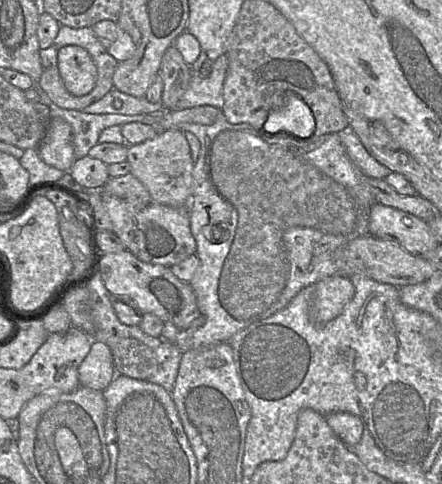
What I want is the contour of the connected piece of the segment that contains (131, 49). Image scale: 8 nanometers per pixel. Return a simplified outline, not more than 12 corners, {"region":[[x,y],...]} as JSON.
{"region":[[101,20],[92,28],[118,62],[134,55],[131,36],[117,22]]}

